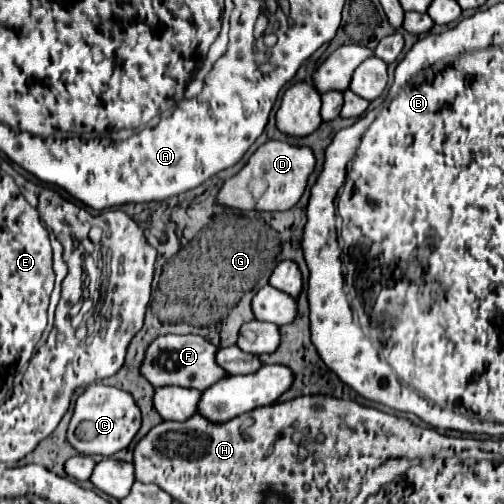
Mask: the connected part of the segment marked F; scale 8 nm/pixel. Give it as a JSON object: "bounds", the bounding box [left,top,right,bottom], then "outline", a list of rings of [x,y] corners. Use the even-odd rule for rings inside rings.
{"bounds":[142,334,226,392],"outline":[[[166,334],[158,336],[146,352],[144,364],[142,364],[142,374],[150,380],[150,384],[158,386],[182,386],[182,388],[196,388],[204,392],[218,380],[226,378],[226,370],[216,362],[216,352],[218,348],[204,340],[202,336],[176,336],[176,334]]]}

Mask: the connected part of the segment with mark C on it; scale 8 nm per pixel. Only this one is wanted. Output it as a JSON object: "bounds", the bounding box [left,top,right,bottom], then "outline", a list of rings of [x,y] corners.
{"bounds":[68,384,142,456],"outline":[[[90,384],[76,400],[74,416],[68,426],[68,440],[82,454],[112,456],[114,452],[126,448],[132,442],[140,426],[142,412],[128,392],[106,384]]]}

